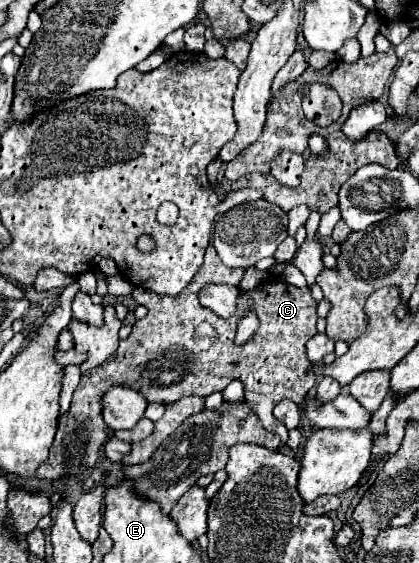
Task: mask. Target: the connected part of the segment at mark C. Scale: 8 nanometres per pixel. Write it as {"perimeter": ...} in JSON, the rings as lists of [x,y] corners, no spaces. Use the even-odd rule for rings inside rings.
{"perimeter":[[[213,244],[207,246],[205,262],[195,274],[193,282],[179,296],[159,296],[155,292],[147,292],[145,288],[133,290],[133,284],[121,274],[105,276],[105,282],[109,294],[127,296],[133,292],[133,300],[145,306],[149,312],[143,320],[133,324],[133,332],[129,338],[119,342],[117,352],[107,360],[107,364],[81,378],[77,390],[73,392],[69,412],[59,416],[59,428],[47,464],[41,464],[37,470],[37,478],[41,478],[45,486],[53,484],[61,476],[87,474],[95,468],[103,444],[109,440],[101,398],[111,384],[123,384],[125,388],[139,392],[149,404],[171,404],[193,394],[209,396],[213,392],[223,392],[233,378],[245,382],[251,376],[251,390],[245,390],[247,406],[253,408],[269,432],[275,432],[281,442],[287,444],[288,430],[274,417],[273,406],[285,398],[297,398],[293,402],[301,404],[315,386],[315,372],[305,356],[307,340],[317,334],[317,302],[313,300],[309,288],[297,288],[287,284],[283,278],[267,280],[267,272],[259,272],[255,268],[247,268],[245,272],[239,268],[227,268],[219,260]],[[207,284],[233,284],[251,290],[237,302],[237,314],[241,314],[245,308],[255,308],[261,320],[257,334],[247,344],[239,348],[233,346],[237,314],[231,316],[231,320],[225,320],[199,304],[199,288]]]}

